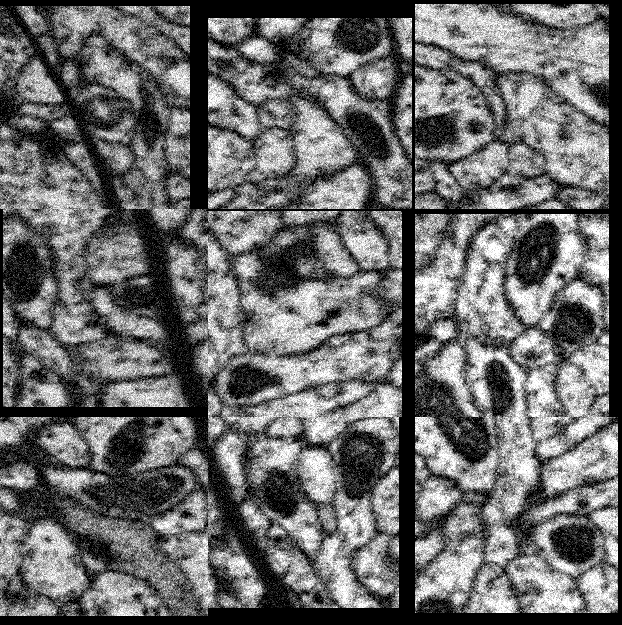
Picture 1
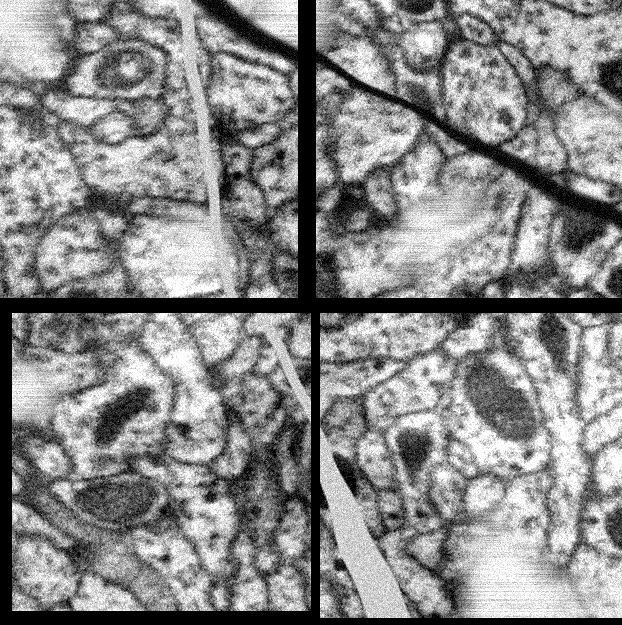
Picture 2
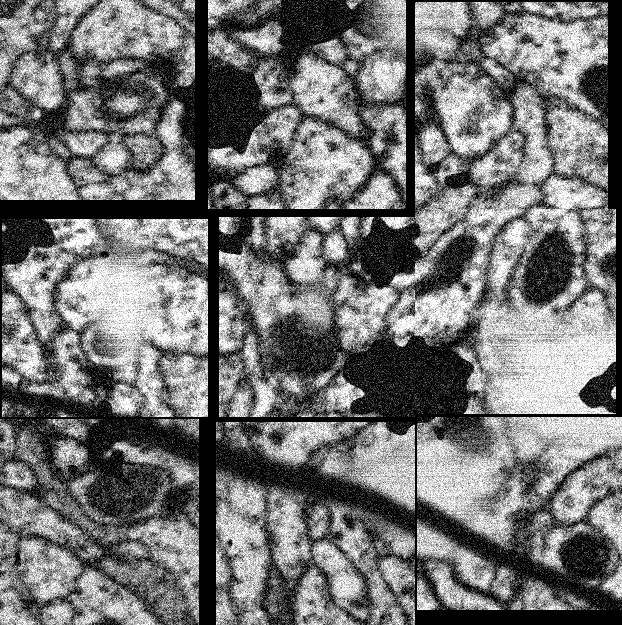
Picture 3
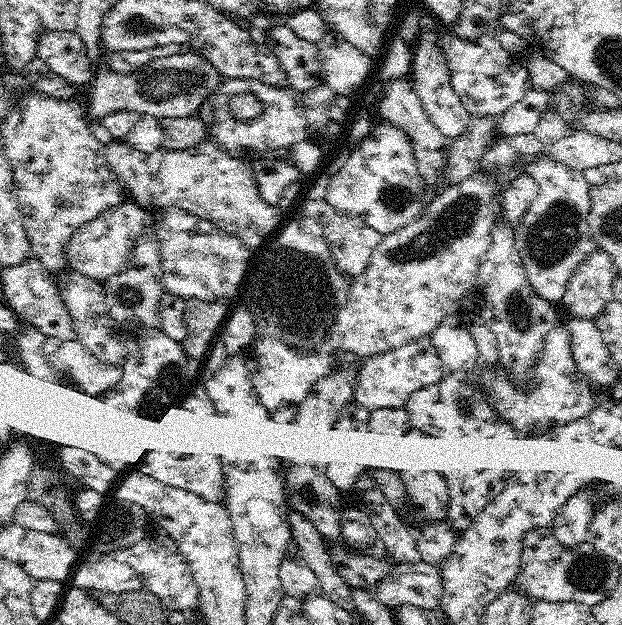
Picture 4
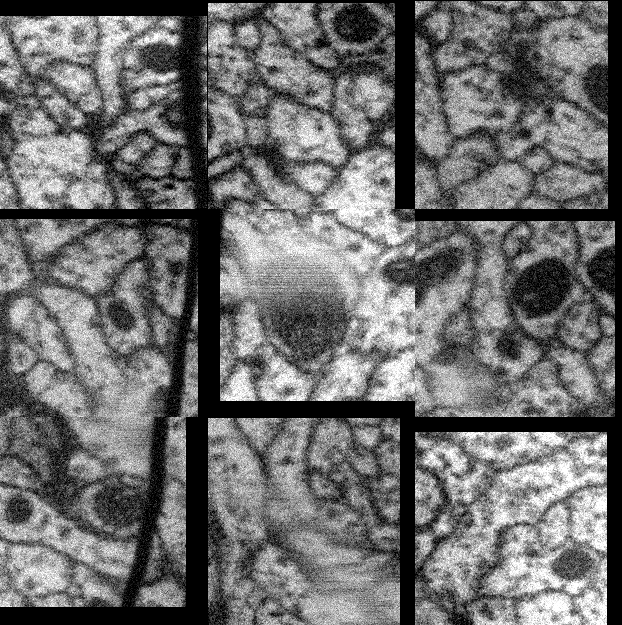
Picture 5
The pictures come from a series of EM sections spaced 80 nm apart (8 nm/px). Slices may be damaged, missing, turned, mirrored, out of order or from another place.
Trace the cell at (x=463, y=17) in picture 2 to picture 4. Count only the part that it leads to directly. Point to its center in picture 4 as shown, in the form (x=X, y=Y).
(x=446, y=2)

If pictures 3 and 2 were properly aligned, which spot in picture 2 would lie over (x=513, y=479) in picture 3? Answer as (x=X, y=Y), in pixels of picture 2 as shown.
(x=552, y=454)

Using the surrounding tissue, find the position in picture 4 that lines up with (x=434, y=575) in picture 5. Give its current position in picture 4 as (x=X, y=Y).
(x=450, y=579)

